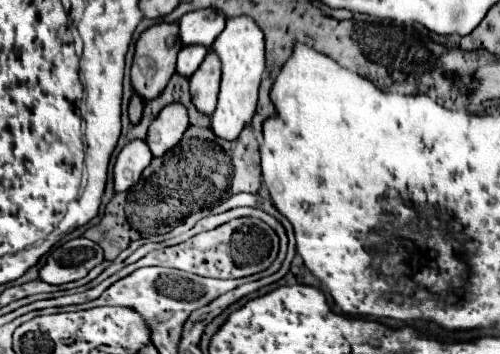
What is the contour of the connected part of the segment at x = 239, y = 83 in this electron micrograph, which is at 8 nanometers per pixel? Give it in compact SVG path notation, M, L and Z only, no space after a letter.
M230 18L226 20L226 28L214 40L210 50L214 50L222 62L222 82L220 82L218 106L210 118L210 128L214 130L218 138L232 142L240 136L240 132L244 130L244 126L252 120L256 112L258 86L262 80L262 72L266 68L264 34L262 30L258 30L254 22L250 22L250 18Z

